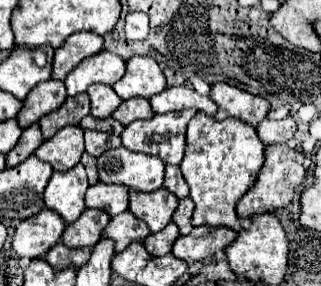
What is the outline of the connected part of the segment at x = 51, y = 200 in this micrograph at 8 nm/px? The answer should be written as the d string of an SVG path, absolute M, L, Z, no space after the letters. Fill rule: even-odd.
M76 164L68 172L54 172L44 192L46 208L54 210L56 214L62 216L64 222L72 224L86 210L84 206L86 188L88 180L82 164Z

